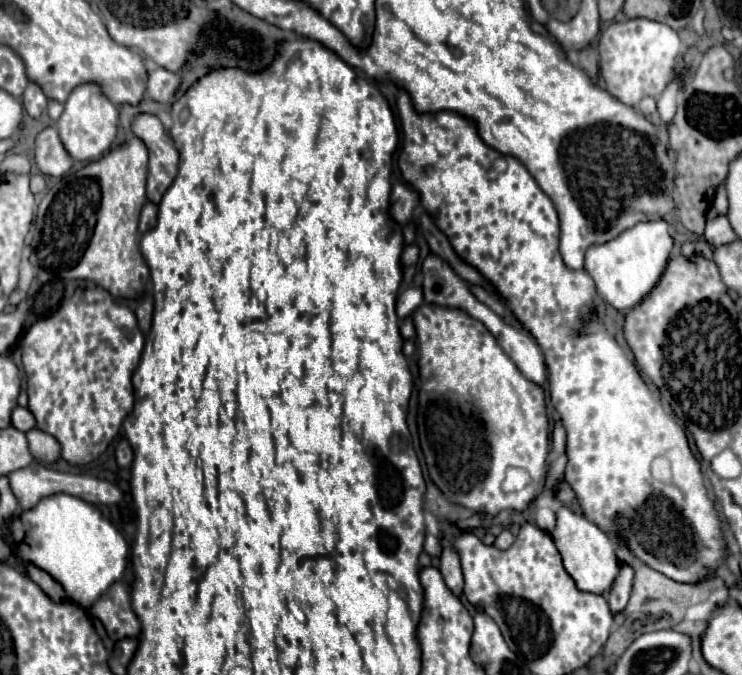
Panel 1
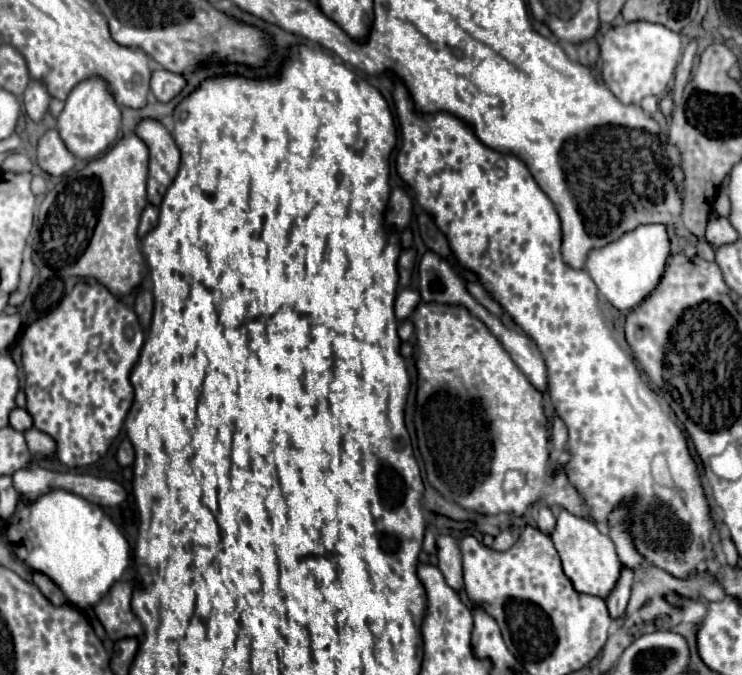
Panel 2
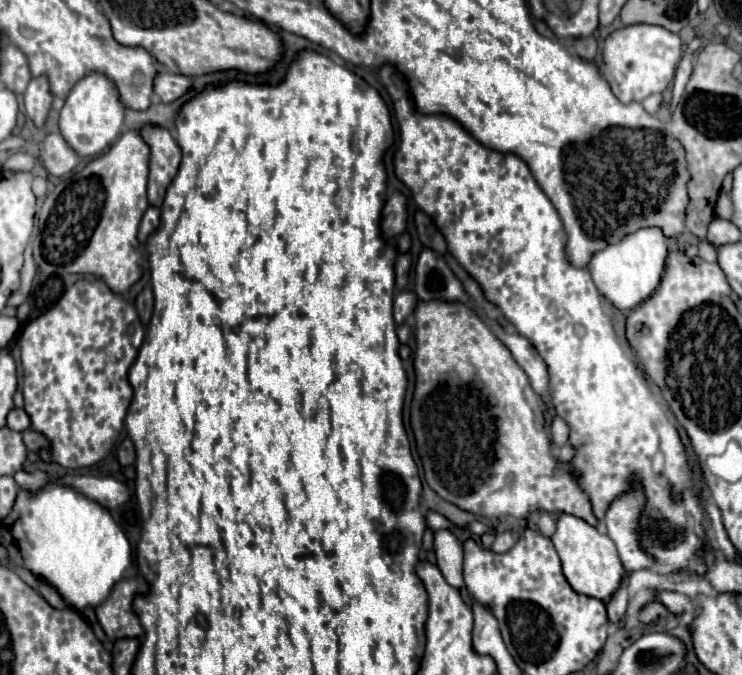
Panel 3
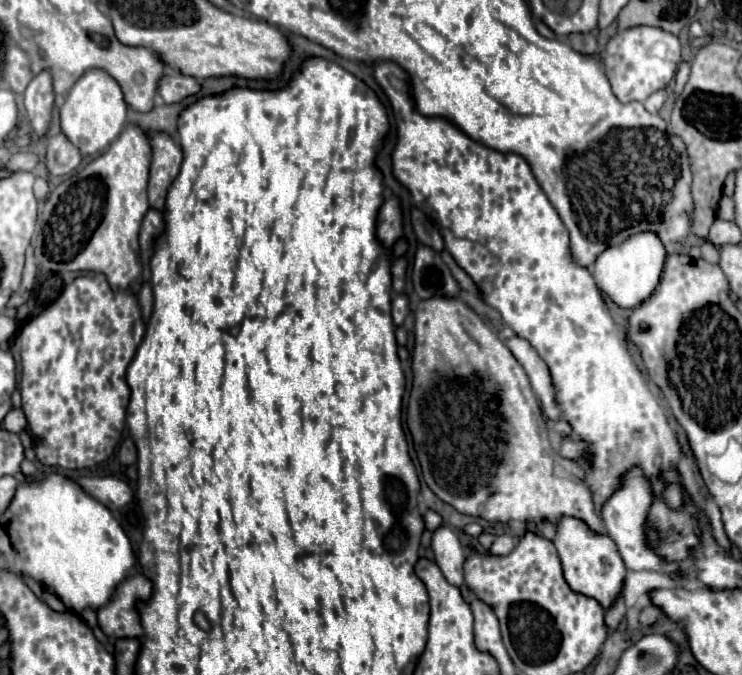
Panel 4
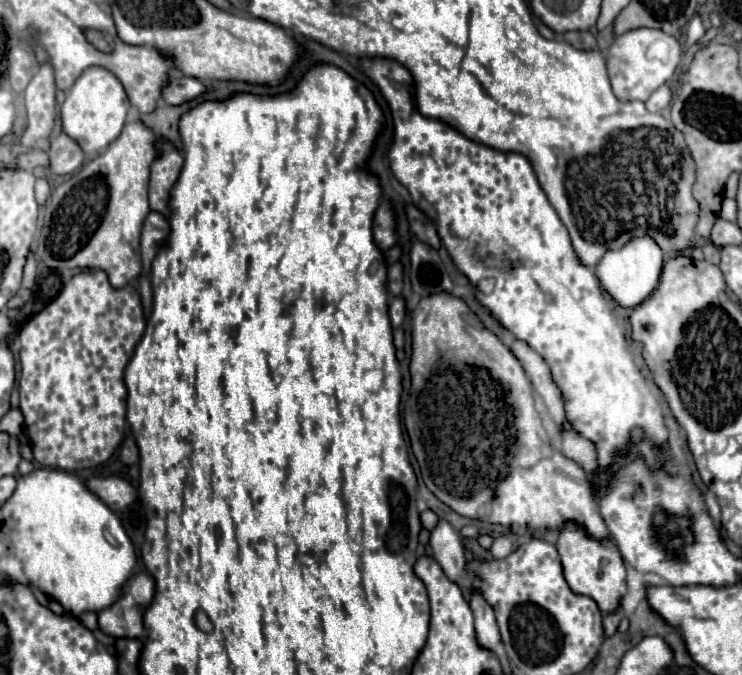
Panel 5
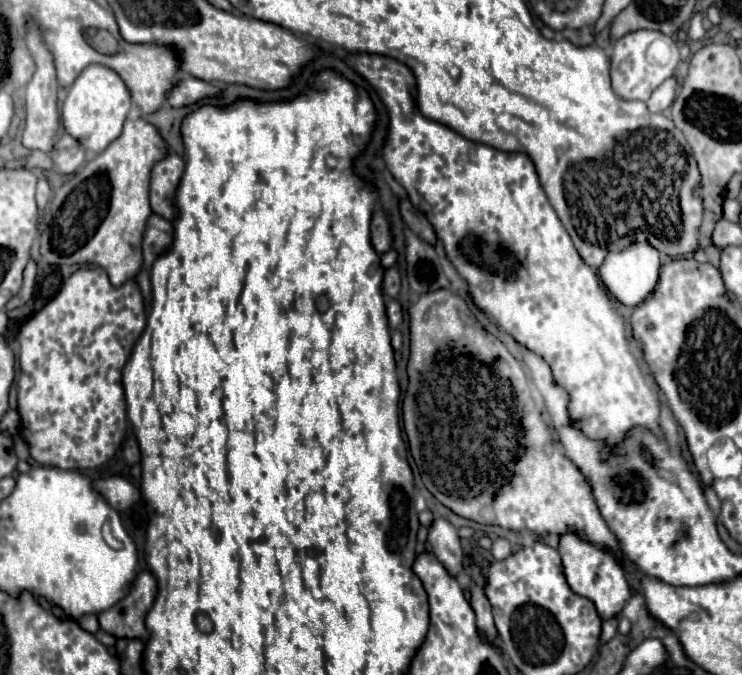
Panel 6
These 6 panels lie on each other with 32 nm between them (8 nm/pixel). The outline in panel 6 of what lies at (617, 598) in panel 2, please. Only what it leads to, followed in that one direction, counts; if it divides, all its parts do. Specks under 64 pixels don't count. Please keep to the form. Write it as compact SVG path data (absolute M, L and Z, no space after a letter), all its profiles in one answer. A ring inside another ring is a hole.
M618 618L612 620L604 620L602 622L602 634L600 634L600 644L610 642L616 636L616 626L618 626Z

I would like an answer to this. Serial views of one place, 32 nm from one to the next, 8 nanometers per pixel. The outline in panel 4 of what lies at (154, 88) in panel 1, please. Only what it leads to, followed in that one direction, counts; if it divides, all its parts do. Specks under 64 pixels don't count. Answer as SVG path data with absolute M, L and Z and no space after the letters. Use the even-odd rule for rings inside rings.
M166 74L160 80L158 86L158 94L162 96L162 100L166 104L176 104L182 102L188 96L194 96L200 92L200 84L192 78L192 76L184 76L184 74Z

